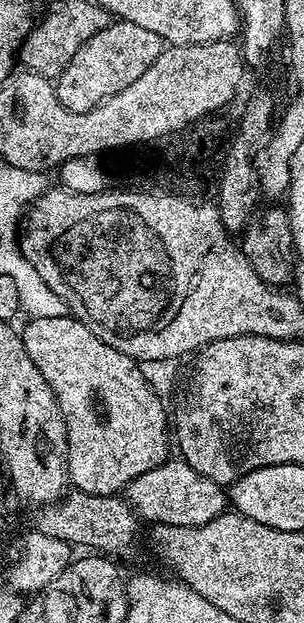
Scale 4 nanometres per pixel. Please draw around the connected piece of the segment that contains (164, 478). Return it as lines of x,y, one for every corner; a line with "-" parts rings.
180,458
166,459
165,463
155,466
155,470
147,470
147,474
139,474
129,483
127,499
133,505
142,521
149,520
150,525
171,524
173,526
203,526
215,518
219,518
227,510
227,492
211,478
199,474
191,465

